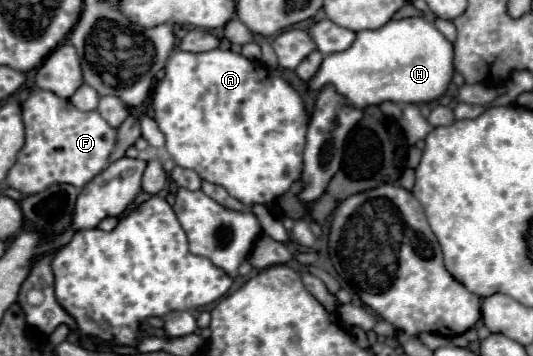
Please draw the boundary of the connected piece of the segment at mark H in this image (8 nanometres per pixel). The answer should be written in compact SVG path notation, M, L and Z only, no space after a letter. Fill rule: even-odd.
M404 18L404 20L390 20L386 26L378 30L362 30L356 32L356 40L348 50L334 52L324 56L318 72L308 80L308 88L320 92L326 86L334 86L336 92L346 100L350 108L364 110L366 106L380 106L382 102L390 100L396 104L420 104L432 102L444 94L448 82L452 78L454 50L452 44L434 28L432 22L424 18Z

